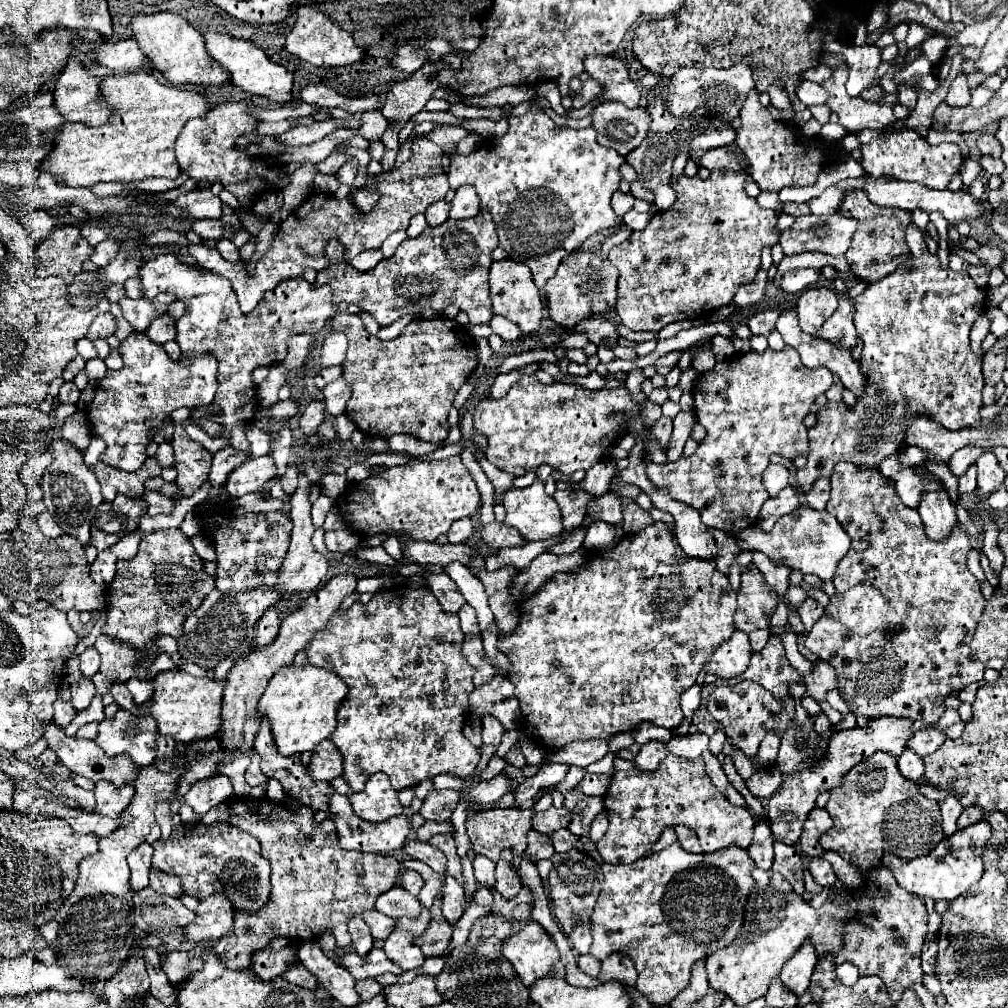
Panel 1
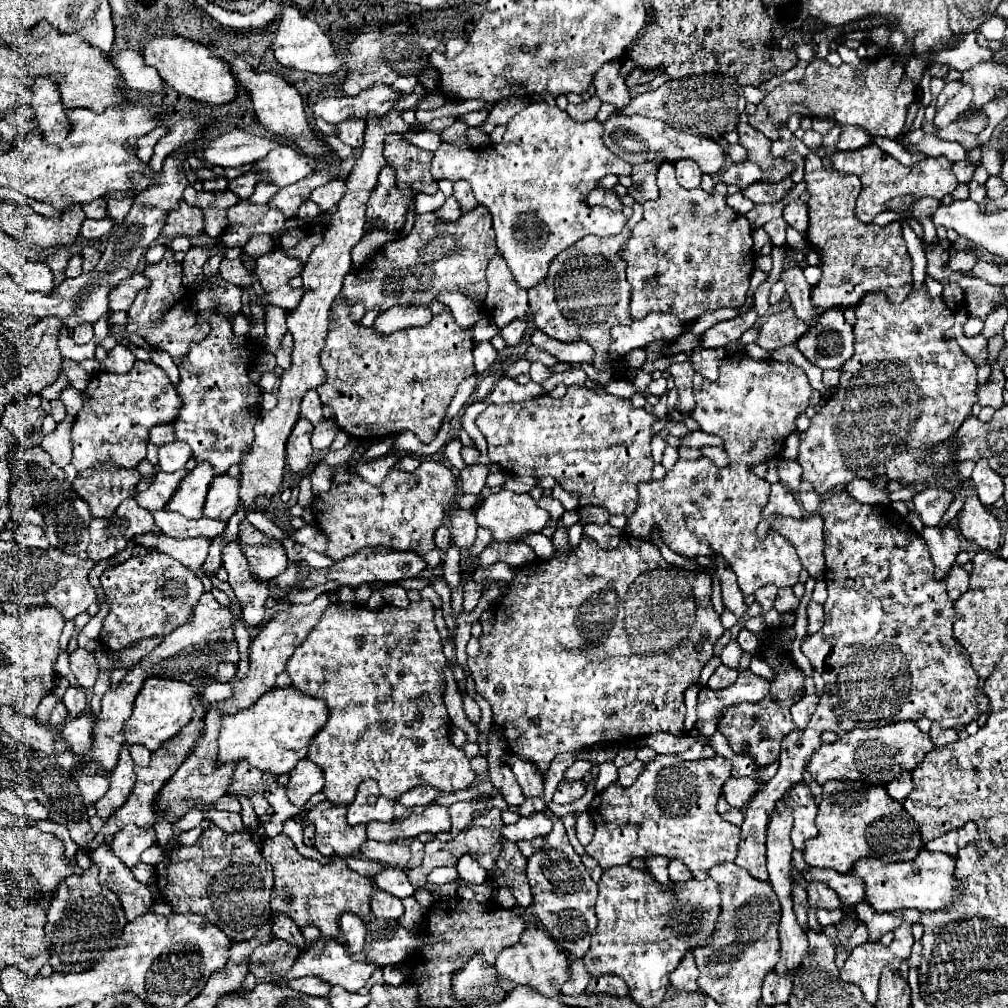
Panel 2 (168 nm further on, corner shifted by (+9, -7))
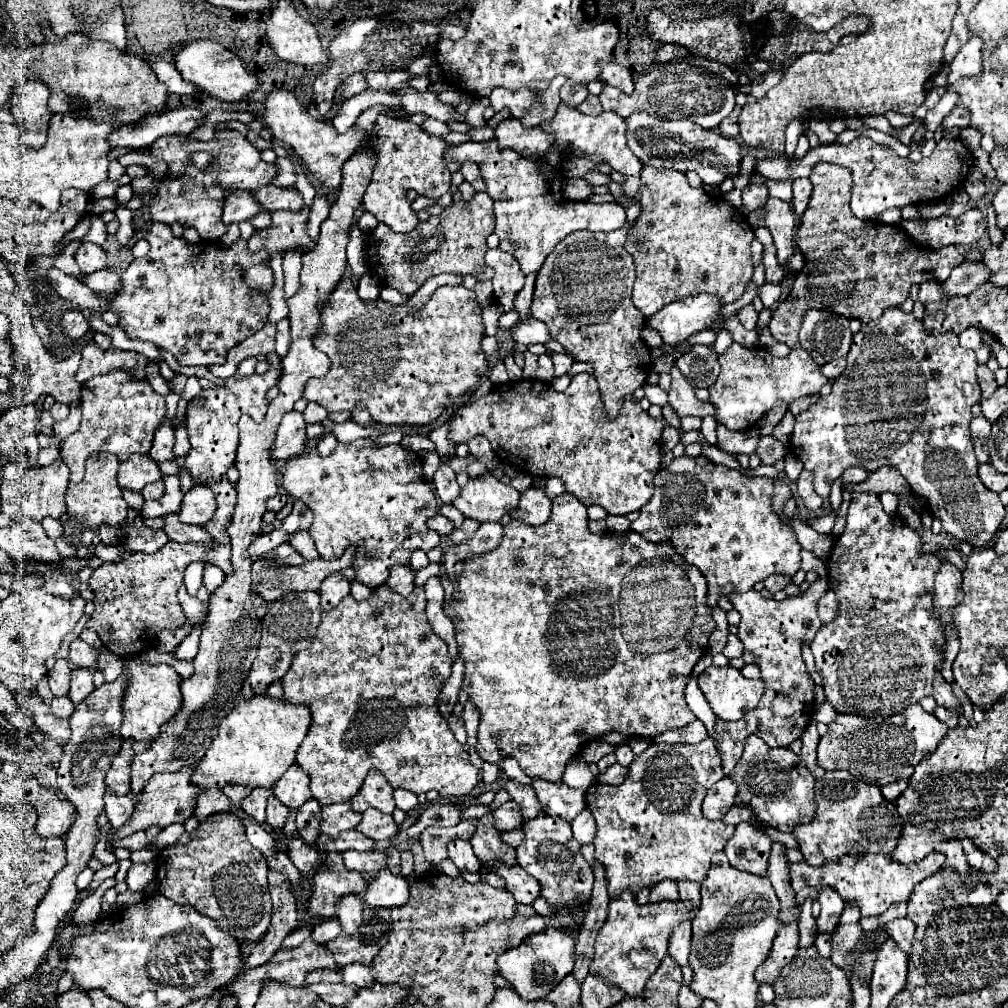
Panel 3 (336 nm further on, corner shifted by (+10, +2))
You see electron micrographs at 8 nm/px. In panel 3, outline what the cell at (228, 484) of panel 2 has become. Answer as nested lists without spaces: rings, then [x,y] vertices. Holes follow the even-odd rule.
[[[193,486],[185,496],[183,496],[183,504],[179,510],[179,520],[183,524],[207,524],[209,516],[213,516],[213,508],[217,508],[213,504],[213,492],[209,492],[209,488],[197,488]]]

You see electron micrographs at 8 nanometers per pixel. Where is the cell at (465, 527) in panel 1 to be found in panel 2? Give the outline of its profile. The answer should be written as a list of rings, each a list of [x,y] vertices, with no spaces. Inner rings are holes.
[[[442,525],[438,531],[436,531],[436,535],[434,535],[434,539],[436,539],[436,547],[438,549],[448,549],[450,545],[452,545],[452,539],[450,539],[450,529],[446,527],[446,525]]]

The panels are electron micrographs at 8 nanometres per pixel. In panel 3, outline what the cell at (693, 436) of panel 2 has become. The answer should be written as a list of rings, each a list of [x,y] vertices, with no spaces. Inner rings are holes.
[[[719,424],[717,438],[719,438],[721,450],[725,450],[729,454],[753,454],[755,448],[757,448],[759,430],[757,428],[749,428],[749,430],[733,432],[733,430],[725,428],[723,424]]]

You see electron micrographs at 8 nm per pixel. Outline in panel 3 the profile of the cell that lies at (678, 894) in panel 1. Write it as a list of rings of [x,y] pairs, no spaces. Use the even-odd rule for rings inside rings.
[[[623,892],[619,898],[609,902],[609,916],[599,930],[595,942],[595,958],[589,966],[589,972],[601,976],[609,986],[623,990],[627,996],[641,996],[645,982],[659,968],[663,956],[667,954],[669,932],[685,916],[695,916],[691,902],[679,900],[639,906],[631,892]]]

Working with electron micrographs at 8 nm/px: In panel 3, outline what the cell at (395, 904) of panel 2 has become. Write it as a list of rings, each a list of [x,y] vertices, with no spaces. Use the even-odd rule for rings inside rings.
[[[379,870],[365,890],[365,902],[373,908],[405,906],[407,900],[409,900],[407,878],[393,876],[389,870]]]

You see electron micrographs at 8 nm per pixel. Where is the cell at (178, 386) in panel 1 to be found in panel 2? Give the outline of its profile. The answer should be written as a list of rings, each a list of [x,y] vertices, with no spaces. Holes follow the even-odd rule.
[[[136,361],[134,367],[124,375],[92,375],[88,387],[82,393],[82,399],[84,405],[72,427],[72,465],[78,471],[106,461],[124,469],[138,467],[138,463],[146,459],[150,427],[172,423],[182,409],[182,399],[176,393],[172,381],[158,365],[150,361]]]

